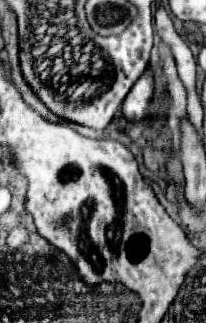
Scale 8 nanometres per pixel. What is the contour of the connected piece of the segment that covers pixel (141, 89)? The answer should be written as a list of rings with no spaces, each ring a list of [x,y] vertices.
[[[146,70],[140,76],[140,80],[136,82],[136,86],[130,90],[130,94],[126,96],[126,100],[122,104],[122,116],[128,122],[140,124],[148,116],[148,110],[150,110],[150,104],[152,104],[152,98],[154,98],[154,92],[156,92],[154,72],[152,70]]]

